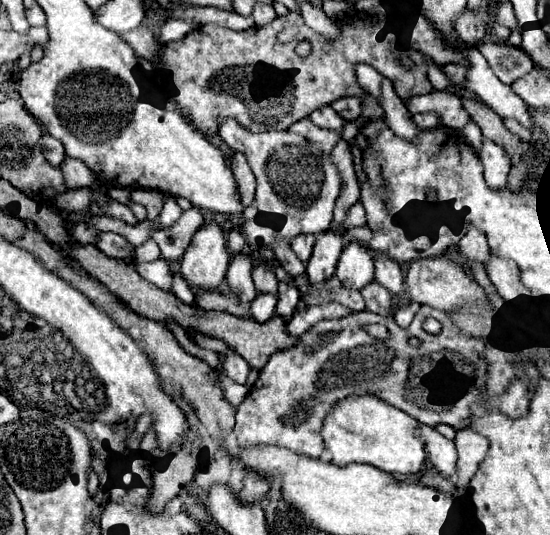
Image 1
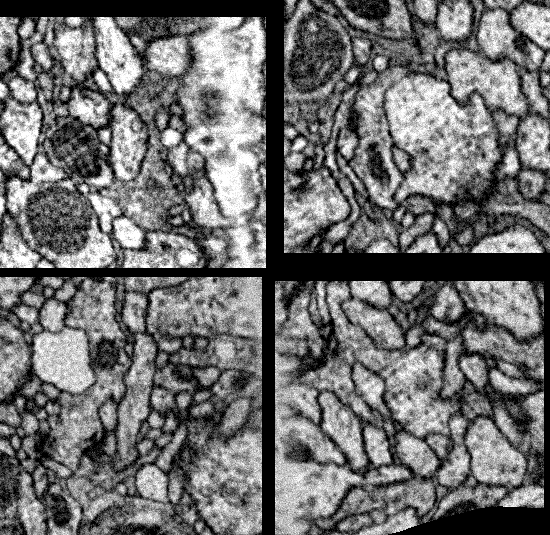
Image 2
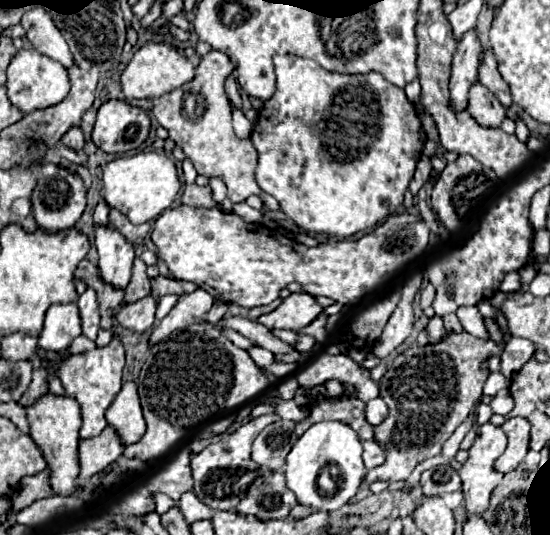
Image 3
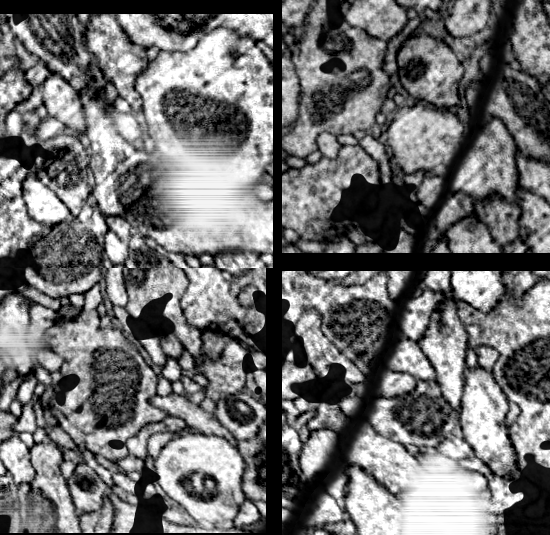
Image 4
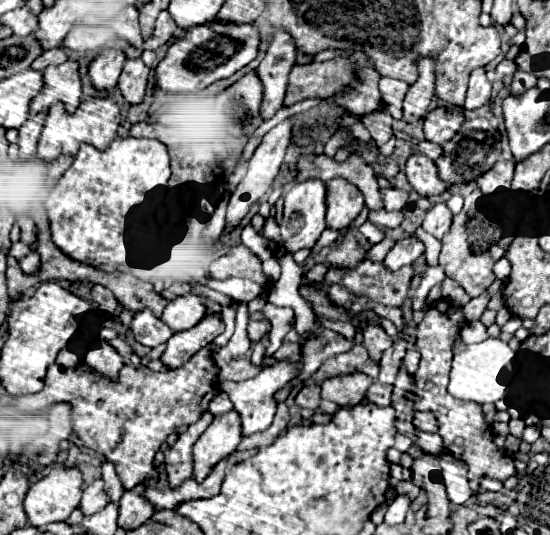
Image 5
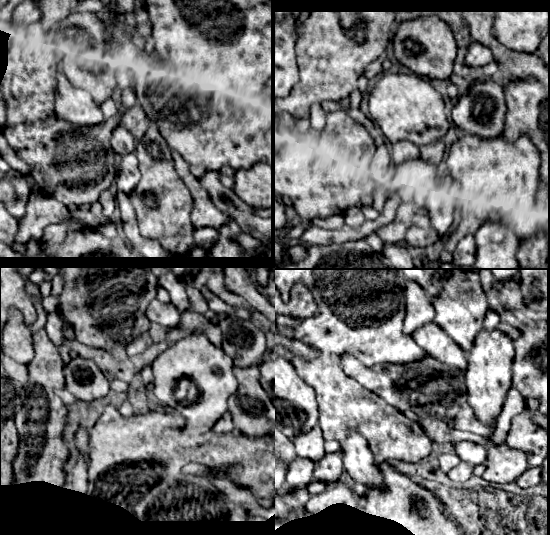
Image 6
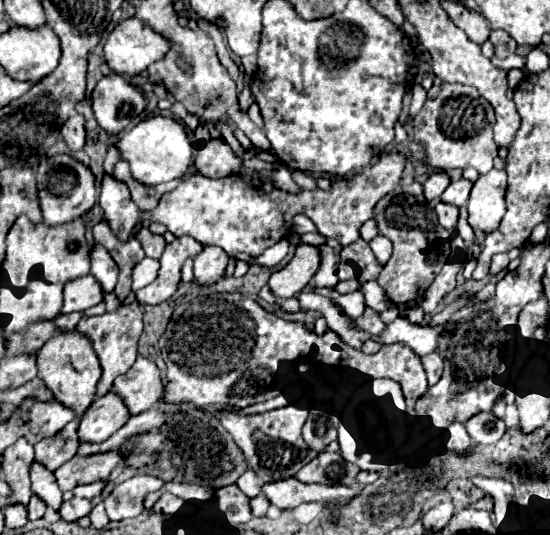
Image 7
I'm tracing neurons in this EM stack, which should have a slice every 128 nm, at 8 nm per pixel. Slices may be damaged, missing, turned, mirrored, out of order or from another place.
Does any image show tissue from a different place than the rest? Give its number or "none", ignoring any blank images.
1

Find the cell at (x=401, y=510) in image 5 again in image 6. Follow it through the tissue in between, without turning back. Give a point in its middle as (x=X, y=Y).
(x=208, y=368)

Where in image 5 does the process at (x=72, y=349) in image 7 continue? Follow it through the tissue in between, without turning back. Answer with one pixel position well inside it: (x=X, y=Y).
(x=53, y=498)

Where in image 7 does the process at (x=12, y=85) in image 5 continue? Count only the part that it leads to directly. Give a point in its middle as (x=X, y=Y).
(x=28, y=55)

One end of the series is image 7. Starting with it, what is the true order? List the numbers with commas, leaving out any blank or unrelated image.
7, 3, 6, 4, 2, 5

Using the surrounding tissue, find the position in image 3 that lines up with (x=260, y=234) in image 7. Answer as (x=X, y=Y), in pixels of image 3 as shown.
(x=248, y=277)

